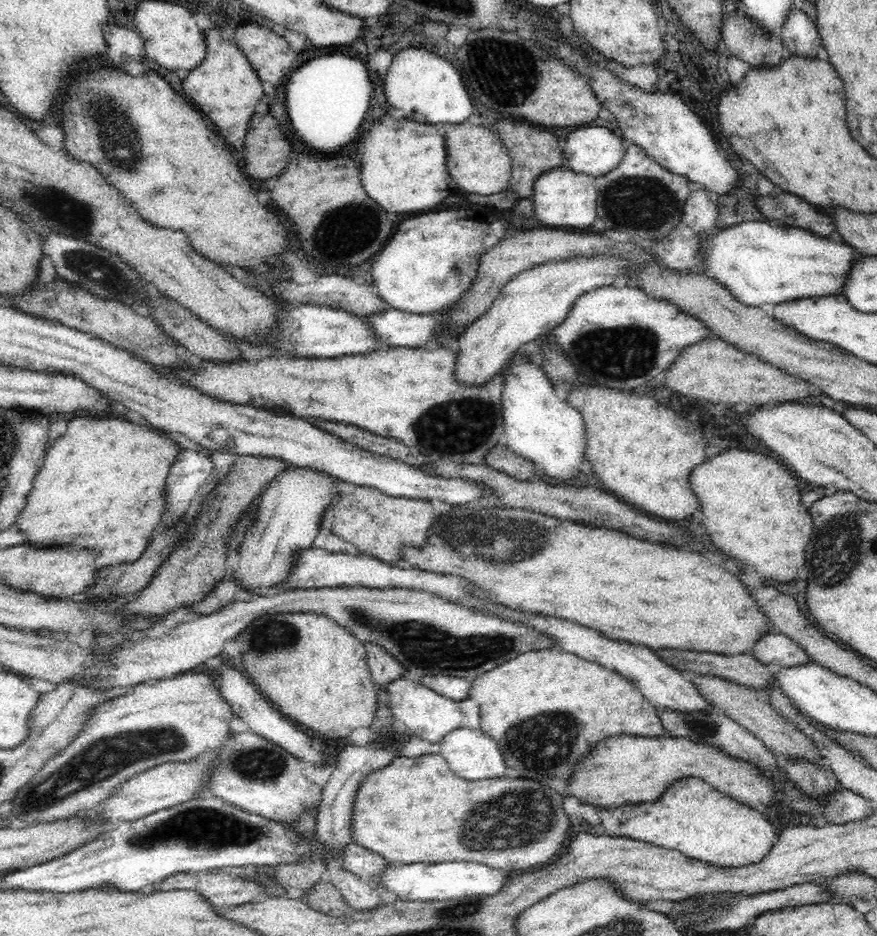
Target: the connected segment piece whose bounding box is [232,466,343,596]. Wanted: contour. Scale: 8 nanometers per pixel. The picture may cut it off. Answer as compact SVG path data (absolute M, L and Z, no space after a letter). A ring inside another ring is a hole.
M295 466L275 476L260 494L256 524L246 532L246 538L238 550L242 560L232 578L260 596L270 594L270 588L277 588L284 582L295 566L295 556L314 545L330 496L337 493L336 486L342 481L314 468Z

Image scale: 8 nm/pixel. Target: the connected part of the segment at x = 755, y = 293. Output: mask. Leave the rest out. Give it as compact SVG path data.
M760 221L742 224L720 224L711 237L703 242L703 264L706 276L726 287L740 303L750 307L778 305L797 299L839 297L847 287L848 276L855 267L858 252L839 238L816 236L802 228L782 227Z

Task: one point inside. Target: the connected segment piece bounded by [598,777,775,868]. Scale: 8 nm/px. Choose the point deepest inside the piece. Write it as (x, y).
(691, 817)

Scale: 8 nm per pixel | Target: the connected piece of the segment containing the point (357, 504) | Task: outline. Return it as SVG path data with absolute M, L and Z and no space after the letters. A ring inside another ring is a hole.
M357 486L335 505L331 532L358 547L361 554L394 564L400 560L400 544L414 545L418 549L426 544L436 518L430 500L388 496L375 488Z

